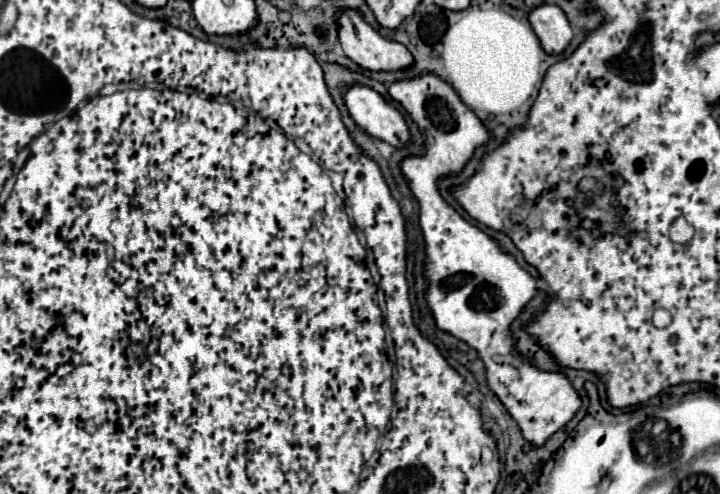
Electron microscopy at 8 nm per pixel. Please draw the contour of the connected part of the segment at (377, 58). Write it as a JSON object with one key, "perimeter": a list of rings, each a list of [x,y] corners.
{"perimeter":[[[347,8],[337,16],[337,36],[339,36],[339,44],[343,48],[343,52],[357,62],[359,66],[367,68],[367,70],[399,70],[399,68],[407,68],[413,64],[413,56],[409,56],[409,50],[395,42],[389,40],[385,36],[381,36],[365,18],[359,10],[355,8]]]}

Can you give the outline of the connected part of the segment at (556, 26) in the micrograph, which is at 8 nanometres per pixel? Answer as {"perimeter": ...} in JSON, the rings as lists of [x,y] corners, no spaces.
{"perimeter":[[[541,4],[529,12],[529,24],[549,54],[559,54],[573,38],[571,24],[557,4]]]}

